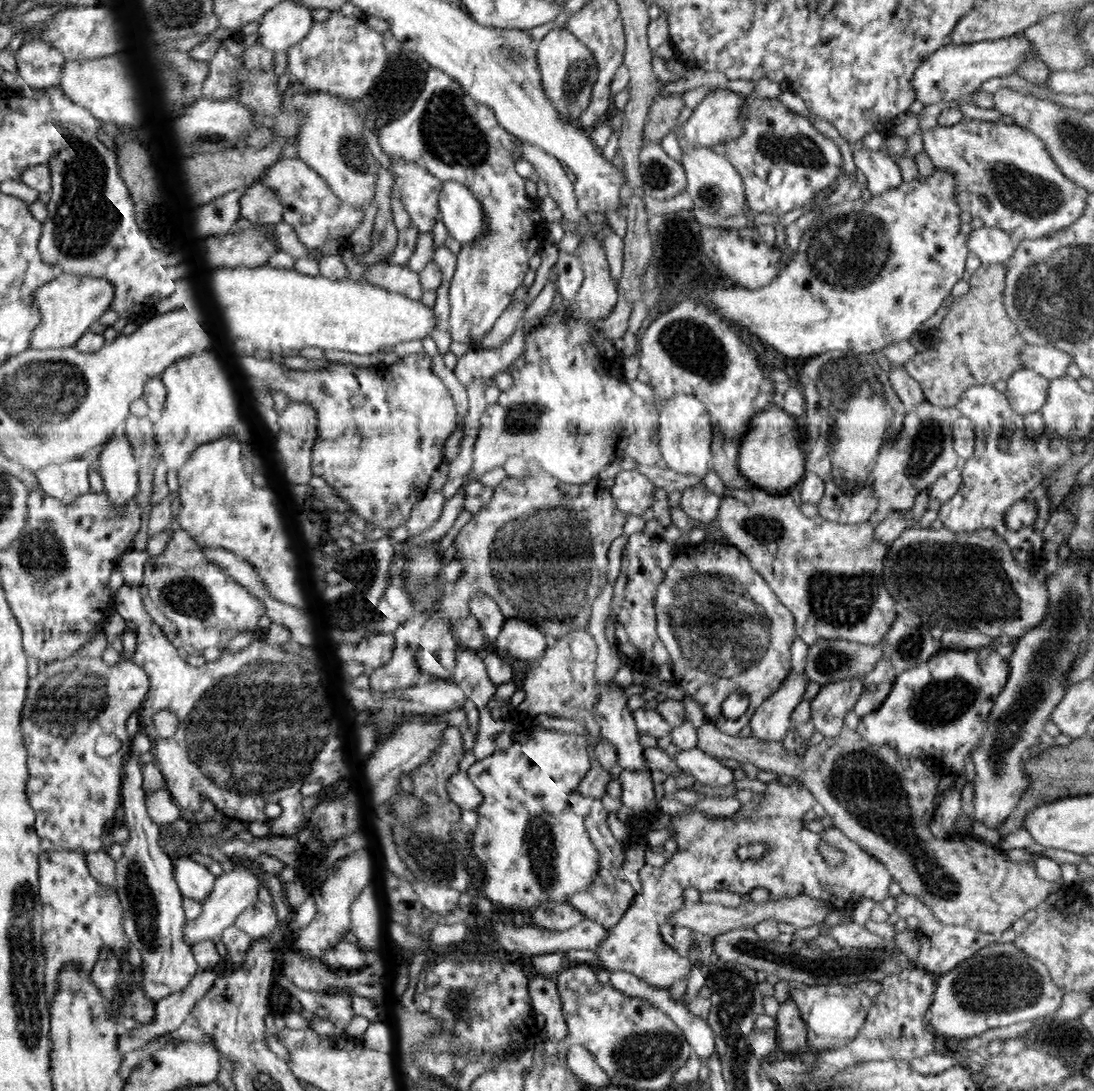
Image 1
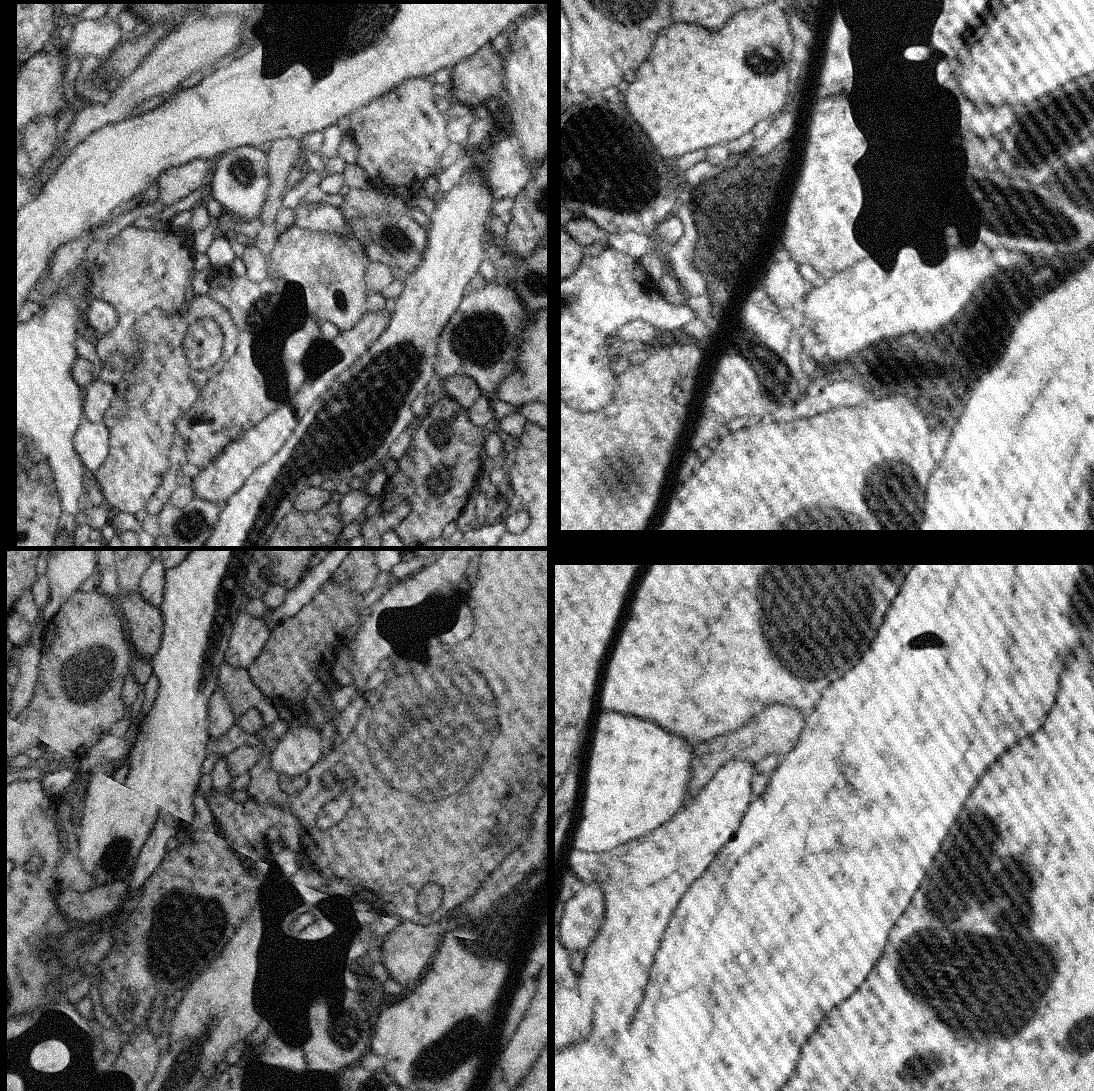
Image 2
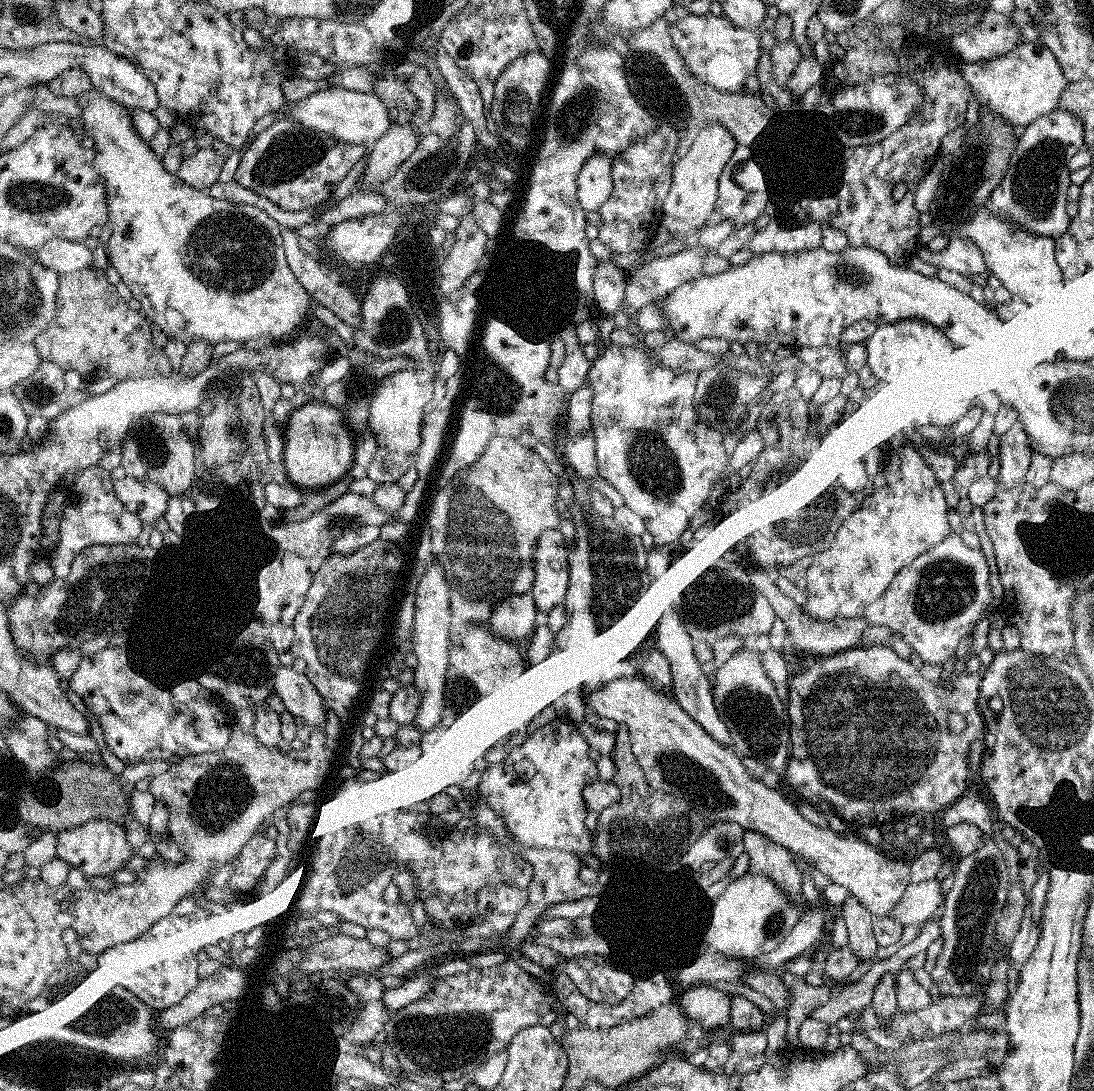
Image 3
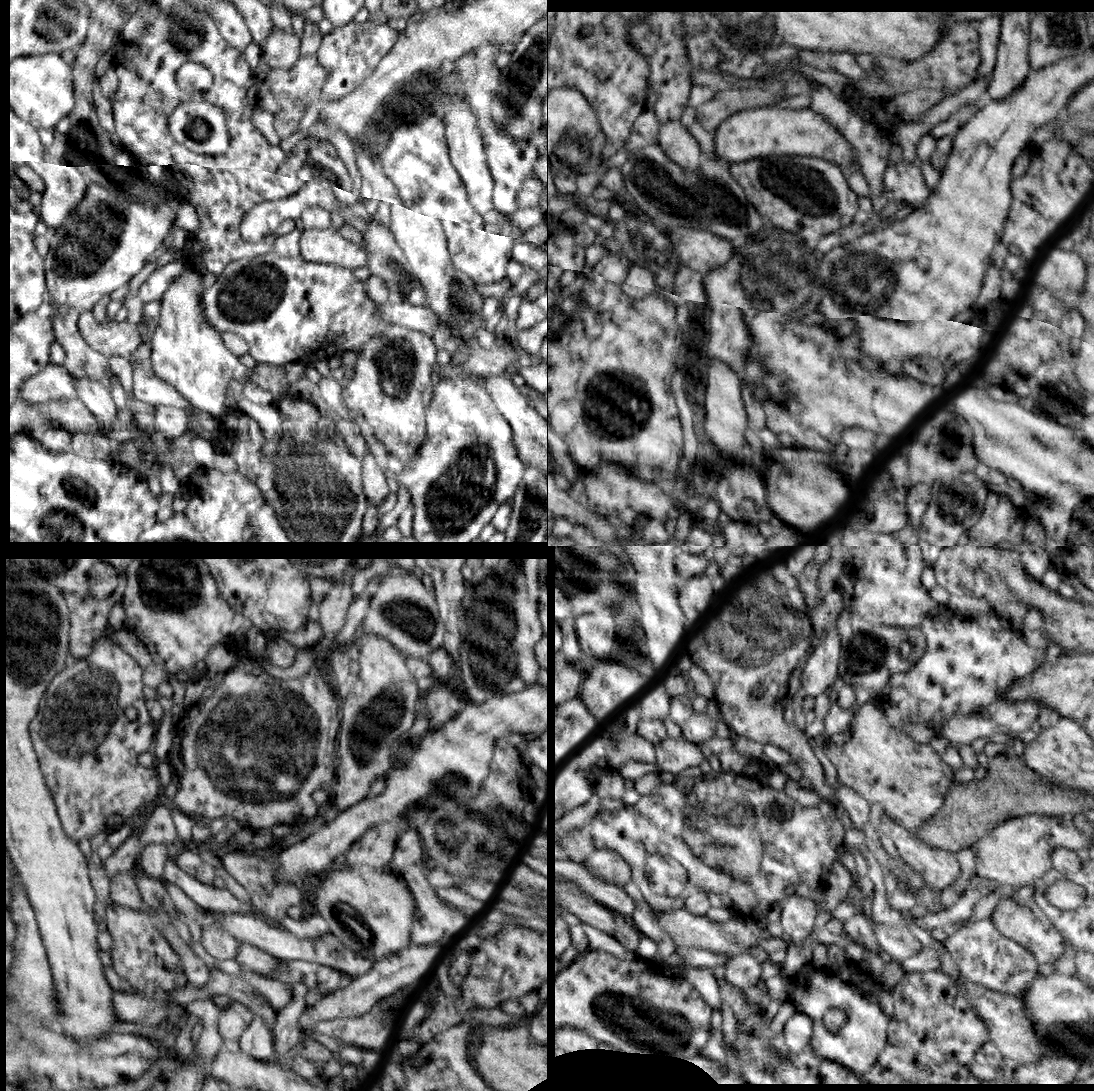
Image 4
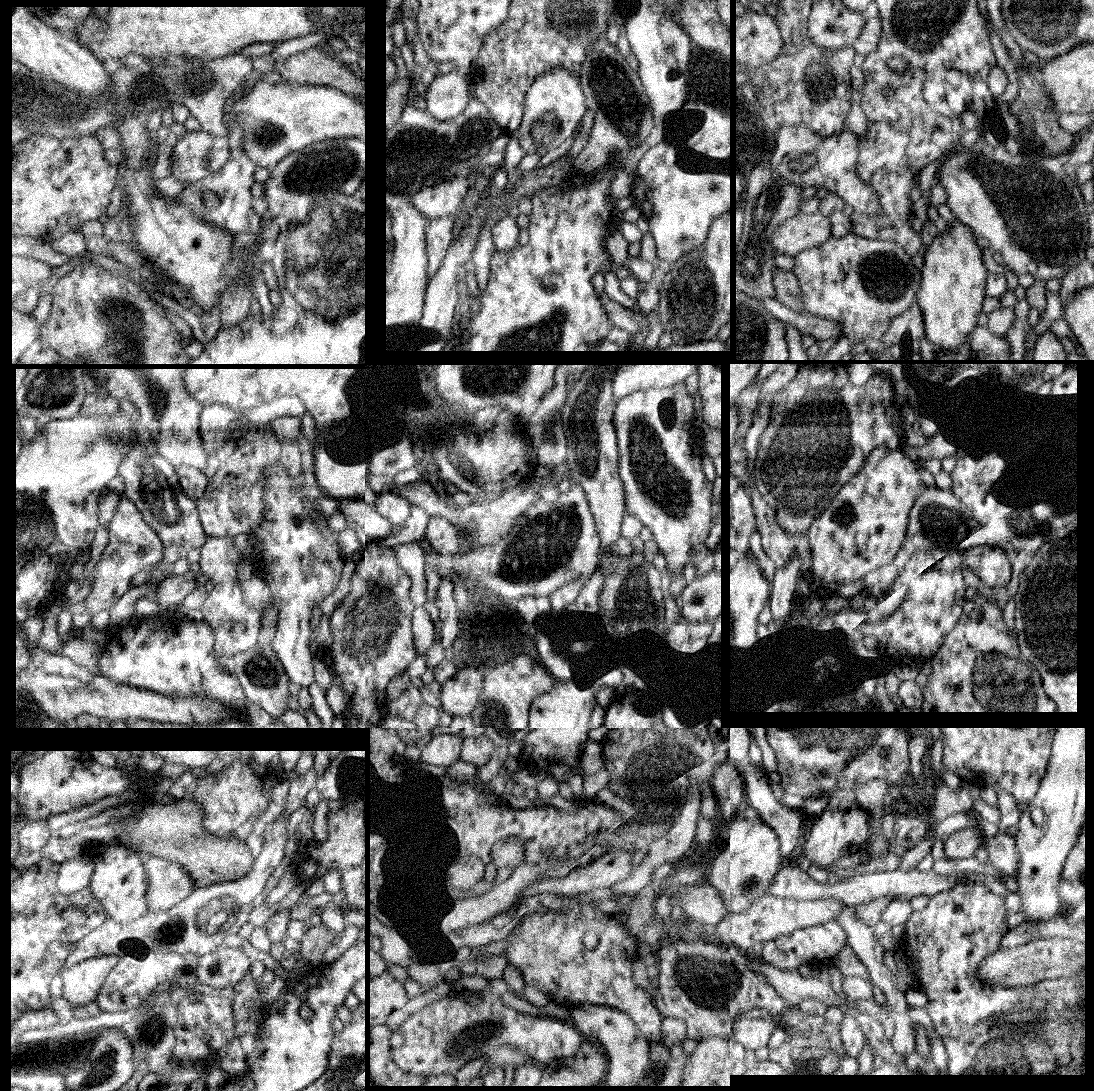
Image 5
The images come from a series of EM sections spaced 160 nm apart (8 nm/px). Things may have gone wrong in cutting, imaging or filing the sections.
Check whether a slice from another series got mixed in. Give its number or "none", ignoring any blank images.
2

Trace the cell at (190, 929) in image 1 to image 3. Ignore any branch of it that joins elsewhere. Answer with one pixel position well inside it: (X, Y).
(677, 757)

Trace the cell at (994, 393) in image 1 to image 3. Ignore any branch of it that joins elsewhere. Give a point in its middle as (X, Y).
(92, 515)

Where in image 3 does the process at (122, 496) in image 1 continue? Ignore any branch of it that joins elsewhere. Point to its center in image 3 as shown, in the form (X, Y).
(1014, 447)

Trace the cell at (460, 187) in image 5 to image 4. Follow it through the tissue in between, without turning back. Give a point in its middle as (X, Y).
(703, 250)

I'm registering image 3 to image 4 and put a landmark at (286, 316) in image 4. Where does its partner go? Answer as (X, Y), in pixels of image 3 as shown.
(817, 300)

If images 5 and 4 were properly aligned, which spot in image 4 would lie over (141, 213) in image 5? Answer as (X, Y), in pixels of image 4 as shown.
(977, 238)

